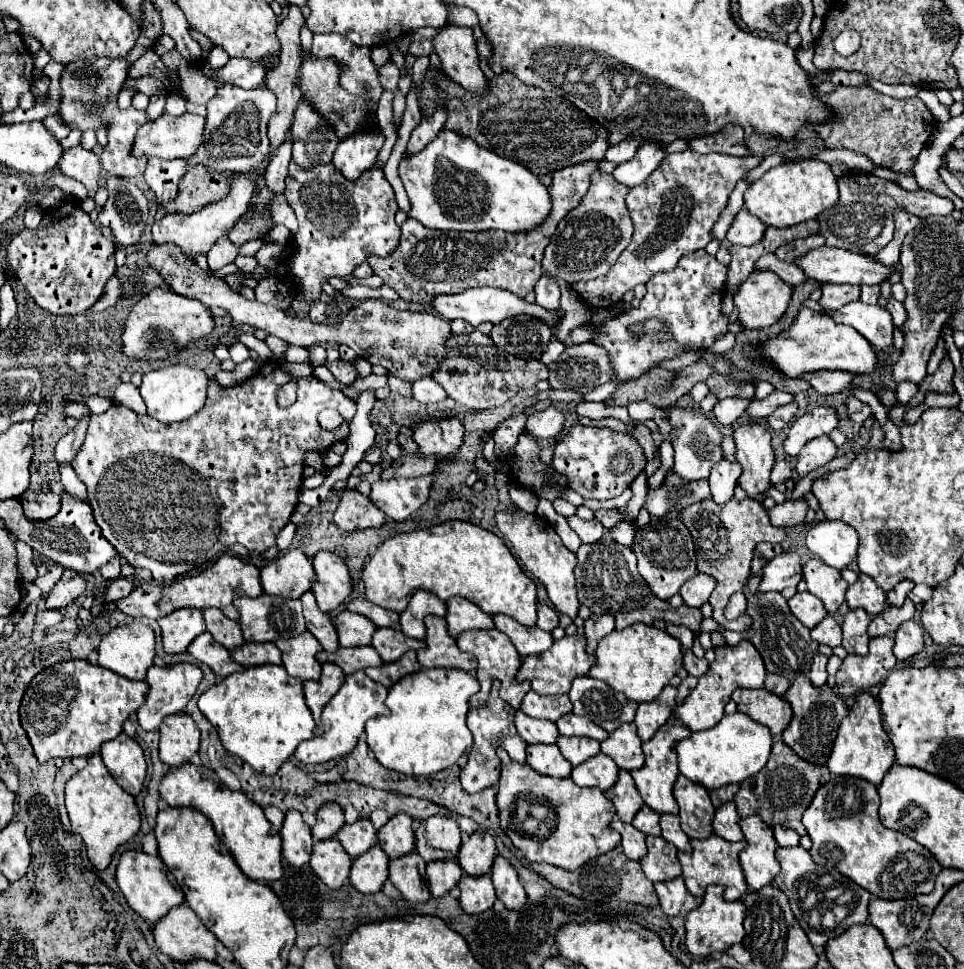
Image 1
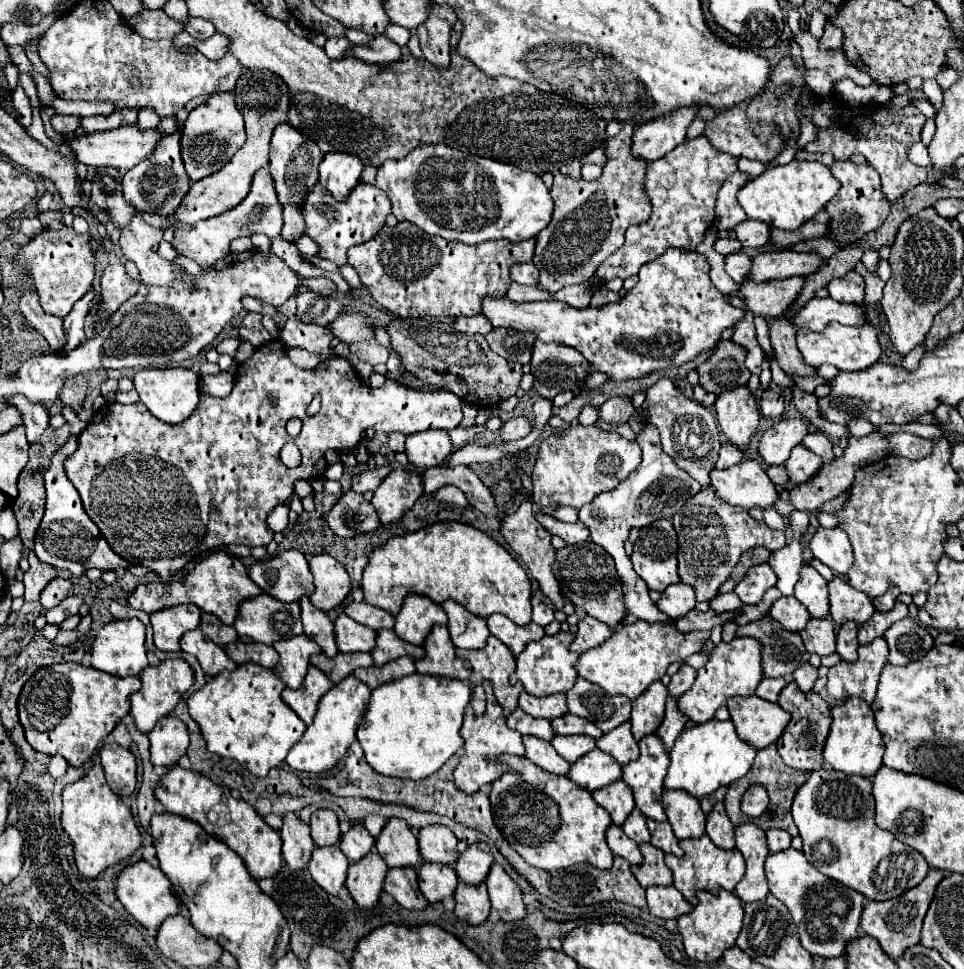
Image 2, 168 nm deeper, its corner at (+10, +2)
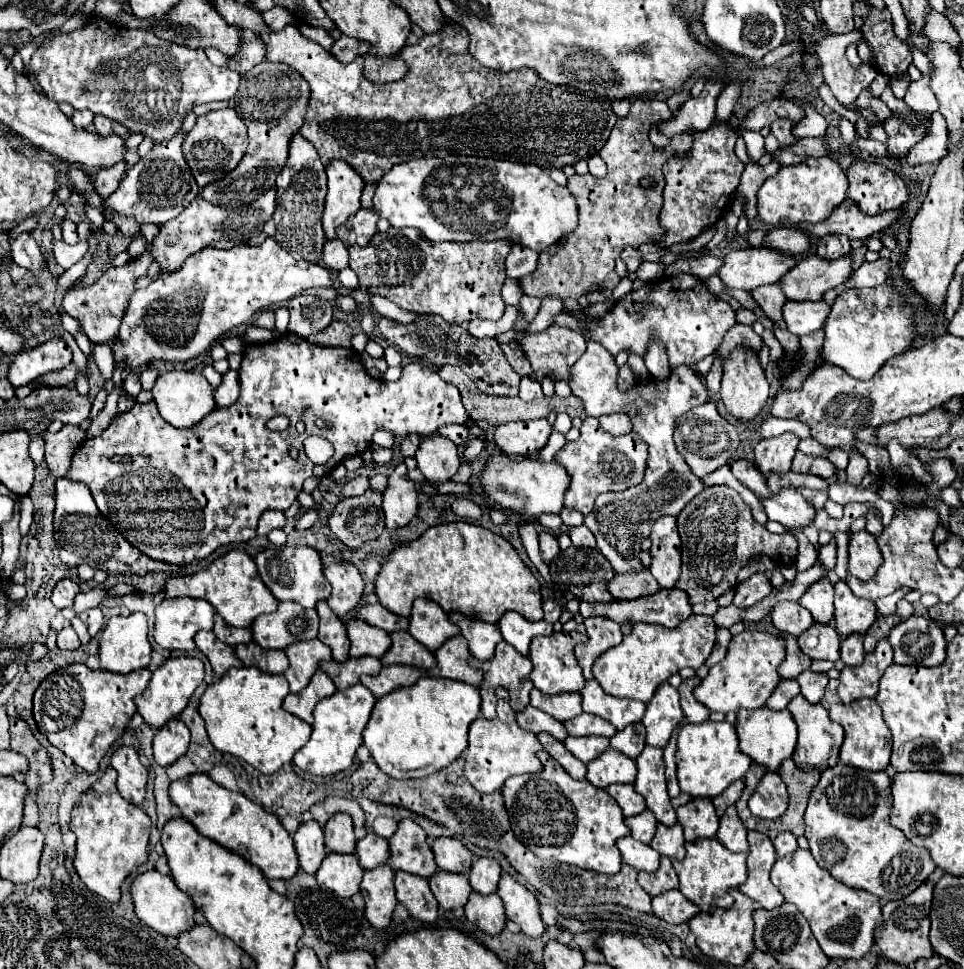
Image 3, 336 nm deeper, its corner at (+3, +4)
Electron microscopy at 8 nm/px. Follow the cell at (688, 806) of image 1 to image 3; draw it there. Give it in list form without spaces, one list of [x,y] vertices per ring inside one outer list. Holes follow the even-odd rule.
[[[692,798],[684,806],[676,808],[676,816],[688,842],[694,838],[712,838],[718,830],[718,816],[708,798]]]

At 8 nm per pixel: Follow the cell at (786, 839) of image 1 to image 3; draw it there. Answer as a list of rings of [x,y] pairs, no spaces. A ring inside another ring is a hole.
[[[782,832],[782,834],[778,834],[778,836],[774,838],[774,848],[776,848],[778,858],[782,858],[782,856],[786,856],[786,854],[792,854],[792,852],[798,848],[798,844],[796,844],[796,836],[790,834],[790,832]]]

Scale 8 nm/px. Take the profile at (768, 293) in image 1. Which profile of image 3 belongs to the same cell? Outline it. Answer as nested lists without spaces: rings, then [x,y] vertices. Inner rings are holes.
[[[810,256],[800,260],[782,280],[782,292],[790,302],[820,300],[828,288],[842,286],[852,274],[852,264],[848,256],[838,260],[826,260]]]

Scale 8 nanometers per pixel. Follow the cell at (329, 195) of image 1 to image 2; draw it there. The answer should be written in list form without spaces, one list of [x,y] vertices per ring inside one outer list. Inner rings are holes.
[[[317,184],[311,190],[311,194],[307,194],[307,204],[303,208],[307,234],[319,244],[319,258],[327,258],[337,266],[347,264],[347,254],[345,254],[347,248],[375,238],[375,234],[385,226],[385,218],[389,214],[391,214],[391,204],[387,200],[387,194],[377,186],[367,186],[367,184],[357,184],[345,204],[333,200],[333,196],[329,196],[327,190],[323,190],[321,184]]]

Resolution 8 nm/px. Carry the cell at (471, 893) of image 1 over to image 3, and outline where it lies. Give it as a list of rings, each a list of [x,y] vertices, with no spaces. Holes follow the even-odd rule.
[[[472,892],[464,908],[466,908],[468,922],[476,924],[486,934],[498,934],[504,928],[506,914],[504,914],[504,906],[498,894],[484,896],[484,894]]]

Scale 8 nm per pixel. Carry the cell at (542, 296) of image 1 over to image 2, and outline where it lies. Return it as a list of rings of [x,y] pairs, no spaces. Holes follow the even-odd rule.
[[[521,262],[521,264],[513,264],[511,266],[511,280],[513,282],[535,286],[537,278],[539,278],[539,272],[537,272],[533,262]]]

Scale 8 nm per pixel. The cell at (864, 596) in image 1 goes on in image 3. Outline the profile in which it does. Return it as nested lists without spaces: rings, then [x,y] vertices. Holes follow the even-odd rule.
[[[838,580],[834,584],[834,608],[836,630],[840,636],[850,636],[854,632],[864,634],[878,616],[874,602],[850,594],[850,588],[844,580]]]

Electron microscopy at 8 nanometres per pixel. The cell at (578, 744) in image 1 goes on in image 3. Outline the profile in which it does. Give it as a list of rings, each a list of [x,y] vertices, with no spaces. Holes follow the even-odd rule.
[[[568,736],[564,740],[564,746],[574,756],[578,756],[578,760],[590,762],[590,760],[594,760],[598,754],[602,754],[608,748],[608,738],[602,738],[602,736],[582,736],[582,738]]]

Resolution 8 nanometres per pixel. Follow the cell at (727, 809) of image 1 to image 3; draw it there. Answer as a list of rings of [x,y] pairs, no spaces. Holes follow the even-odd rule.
[[[728,806],[726,814],[720,818],[720,828],[716,832],[716,838],[732,852],[748,852],[748,840],[746,840],[746,828],[742,826],[736,808]]]

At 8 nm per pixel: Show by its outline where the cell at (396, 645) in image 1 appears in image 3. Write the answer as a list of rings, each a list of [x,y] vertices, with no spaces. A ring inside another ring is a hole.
[[[400,630],[400,632],[394,632],[390,636],[392,636],[392,646],[380,658],[382,666],[408,664],[408,666],[420,666],[420,668],[428,670],[436,664],[434,654],[430,650],[426,650],[426,646],[422,646],[418,640],[414,640],[408,632]]]

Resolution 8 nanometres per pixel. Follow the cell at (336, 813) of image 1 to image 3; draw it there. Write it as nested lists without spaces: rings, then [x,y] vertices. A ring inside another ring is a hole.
[[[342,812],[334,814],[324,824],[324,840],[326,840],[326,848],[332,852],[338,852],[338,854],[354,852],[356,836],[352,830],[352,818]]]

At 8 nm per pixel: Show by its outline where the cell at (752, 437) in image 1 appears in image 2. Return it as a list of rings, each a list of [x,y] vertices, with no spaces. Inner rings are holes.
[[[737,386],[719,394],[715,400],[715,416],[723,434],[737,448],[749,444],[761,418],[755,396],[747,386]]]

